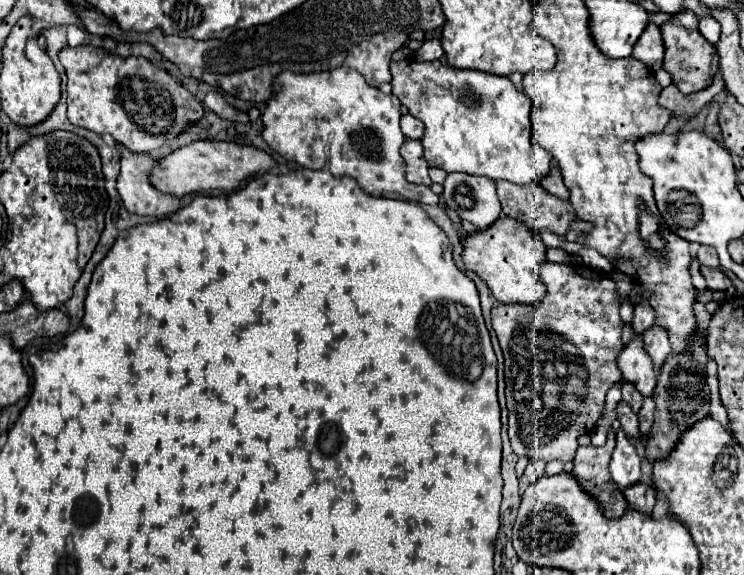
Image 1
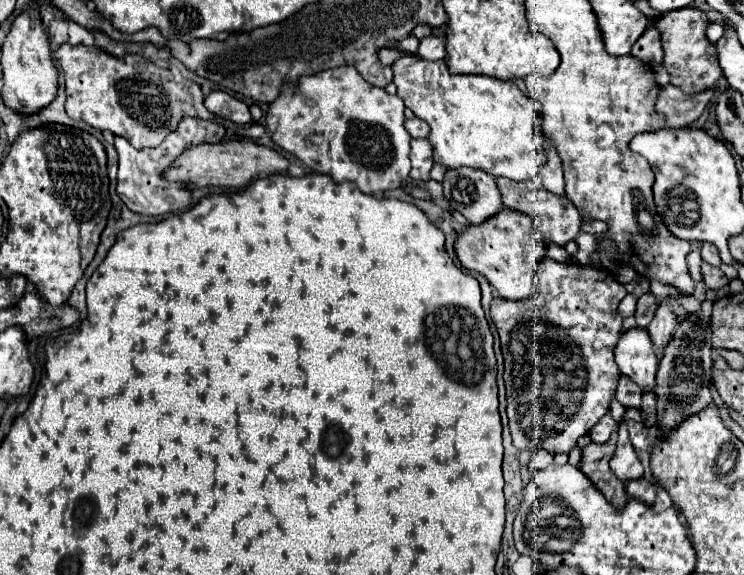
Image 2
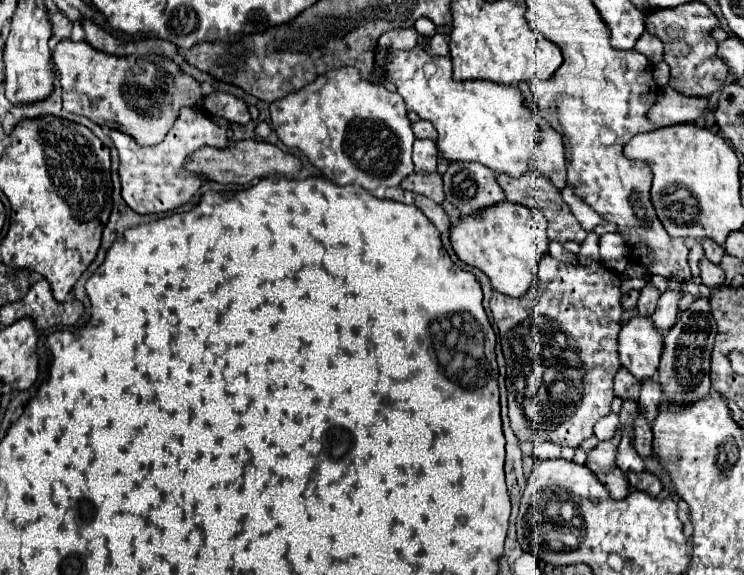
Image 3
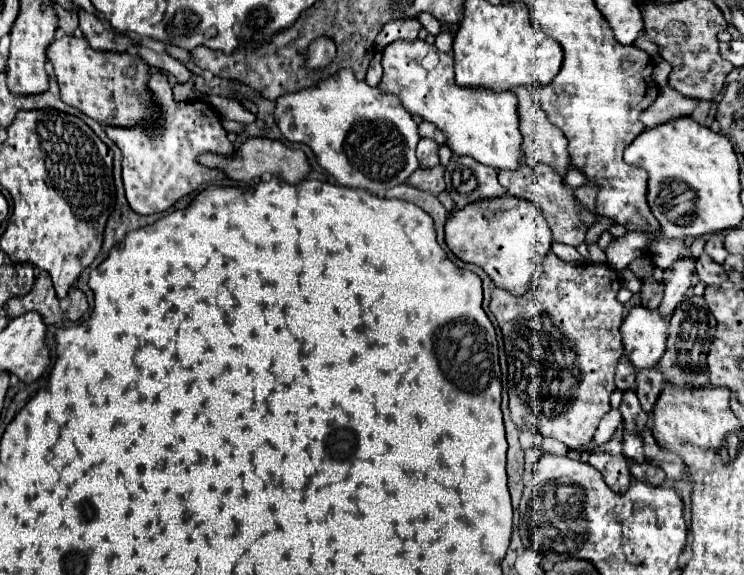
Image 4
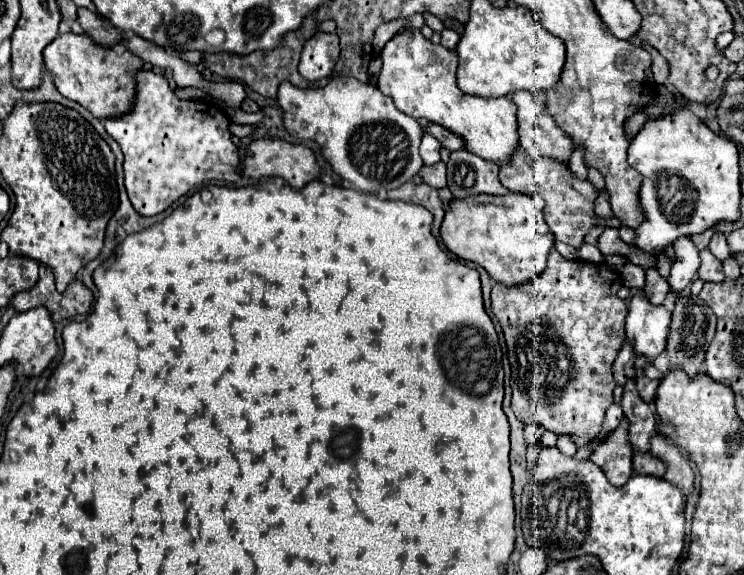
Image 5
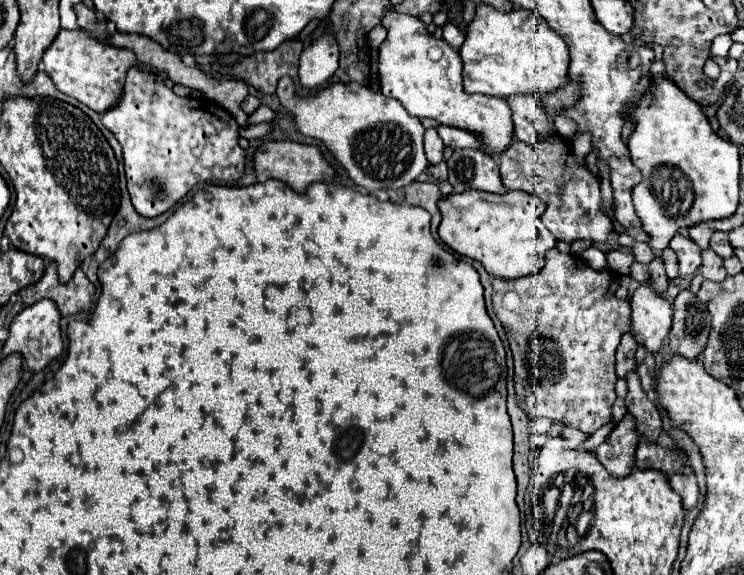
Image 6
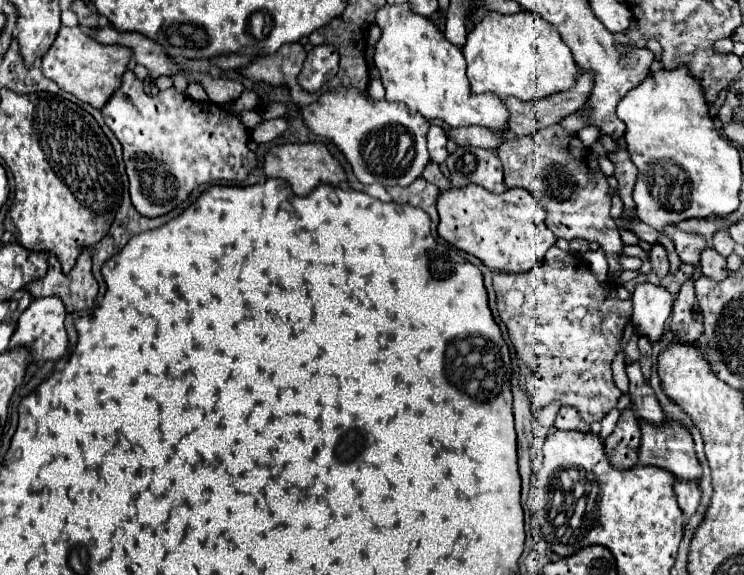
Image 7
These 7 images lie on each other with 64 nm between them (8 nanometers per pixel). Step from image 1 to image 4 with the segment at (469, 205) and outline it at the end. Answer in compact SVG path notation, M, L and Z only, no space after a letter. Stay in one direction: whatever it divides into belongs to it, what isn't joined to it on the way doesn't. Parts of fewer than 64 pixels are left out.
M452 156L446 166L446 192L456 206L464 208L478 198L504 196L506 188L500 186L496 168L480 164L470 156Z

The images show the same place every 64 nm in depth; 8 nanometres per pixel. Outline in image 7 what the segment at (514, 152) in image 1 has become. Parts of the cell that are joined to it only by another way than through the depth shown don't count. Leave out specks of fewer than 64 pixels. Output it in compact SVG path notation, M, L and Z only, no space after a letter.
M408 2L386 4L376 12L376 24L382 30L382 38L376 44L374 64L380 72L386 100L402 102L412 112L420 112L428 120L440 118L450 126L506 128L508 110L502 100L492 94L470 92L462 50L430 18L414 14Z

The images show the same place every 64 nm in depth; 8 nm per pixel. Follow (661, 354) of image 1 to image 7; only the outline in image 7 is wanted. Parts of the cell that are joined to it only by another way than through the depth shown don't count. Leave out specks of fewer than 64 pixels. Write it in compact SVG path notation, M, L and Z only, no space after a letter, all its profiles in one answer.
M674 225L666 226L665 234L674 242L676 252L678 252L682 262L686 262L686 264L698 264L700 262L700 252L708 246L708 240L704 236L683 232Z

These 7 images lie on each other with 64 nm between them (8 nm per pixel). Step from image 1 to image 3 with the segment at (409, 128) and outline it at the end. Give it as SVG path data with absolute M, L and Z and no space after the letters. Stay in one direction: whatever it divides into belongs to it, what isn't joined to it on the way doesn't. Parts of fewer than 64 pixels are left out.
M418 120L416 124L412 124L412 130L414 130L414 134L418 136L418 138L430 138L430 140L438 140L438 132L436 132L436 128L430 124L430 122L426 122L426 120Z

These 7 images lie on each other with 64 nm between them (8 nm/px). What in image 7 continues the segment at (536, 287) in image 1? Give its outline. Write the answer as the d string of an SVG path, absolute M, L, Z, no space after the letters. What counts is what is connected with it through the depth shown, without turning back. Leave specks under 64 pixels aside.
M468 184L464 188L450 188L446 192L440 192L438 196L438 234L446 242L454 244L456 248L480 258L490 270L502 270L502 272L528 272L534 266L538 266L544 260L544 254L548 248L556 244L556 236L546 226L546 210L538 204L538 200L524 188L508 188L502 194L492 194L478 184Z

